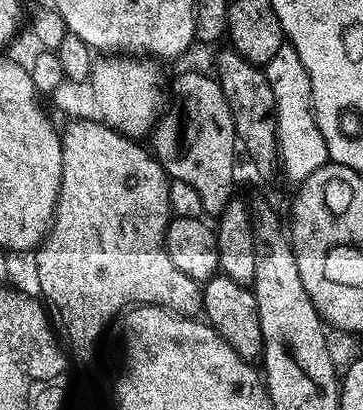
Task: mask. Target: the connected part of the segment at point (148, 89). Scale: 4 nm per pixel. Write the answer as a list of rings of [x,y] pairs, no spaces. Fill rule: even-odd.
[[[111,54],[108,60],[103,60],[91,69],[91,91],[93,104],[101,117],[102,123],[123,135],[132,138],[143,138],[154,129],[160,119],[159,107],[163,104],[163,92],[165,96],[165,84],[163,88],[163,76],[154,59],[139,58],[143,60],[130,60],[127,54]]]

